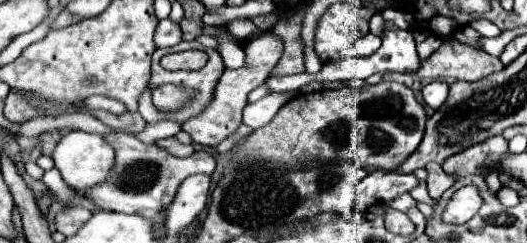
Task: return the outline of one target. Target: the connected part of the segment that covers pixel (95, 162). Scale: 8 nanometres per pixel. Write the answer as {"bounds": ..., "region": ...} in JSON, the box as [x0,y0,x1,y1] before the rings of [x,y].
{"bounds":[52,131,114,191],"region":[[[70,131],[66,133],[56,149],[54,149],[54,155],[52,155],[54,163],[56,163],[56,169],[62,173],[62,179],[74,189],[74,191],[86,191],[90,189],[92,185],[96,183],[102,183],[112,165],[114,165],[114,149],[104,141],[102,135],[98,133],[86,133],[86,131]]]}

